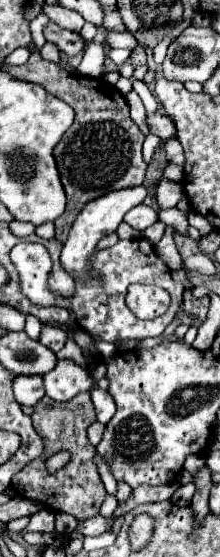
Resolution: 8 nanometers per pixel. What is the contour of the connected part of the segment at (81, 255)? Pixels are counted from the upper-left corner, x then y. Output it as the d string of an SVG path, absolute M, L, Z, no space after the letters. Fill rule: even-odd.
M139 185L139 187L131 187L131 189L123 189L123 191L113 191L113 193L107 193L107 195L101 195L99 199L87 203L83 207L83 211L77 215L71 231L69 231L69 237L65 241L65 247L61 251L61 263L65 267L65 271L75 277L75 279L87 279L89 275L89 267L87 267L87 259L89 255L95 251L97 243L101 237L109 235L109 233L115 233L119 223L123 221L125 213L135 207L135 205L141 205L143 199L147 195L147 189L145 185Z

